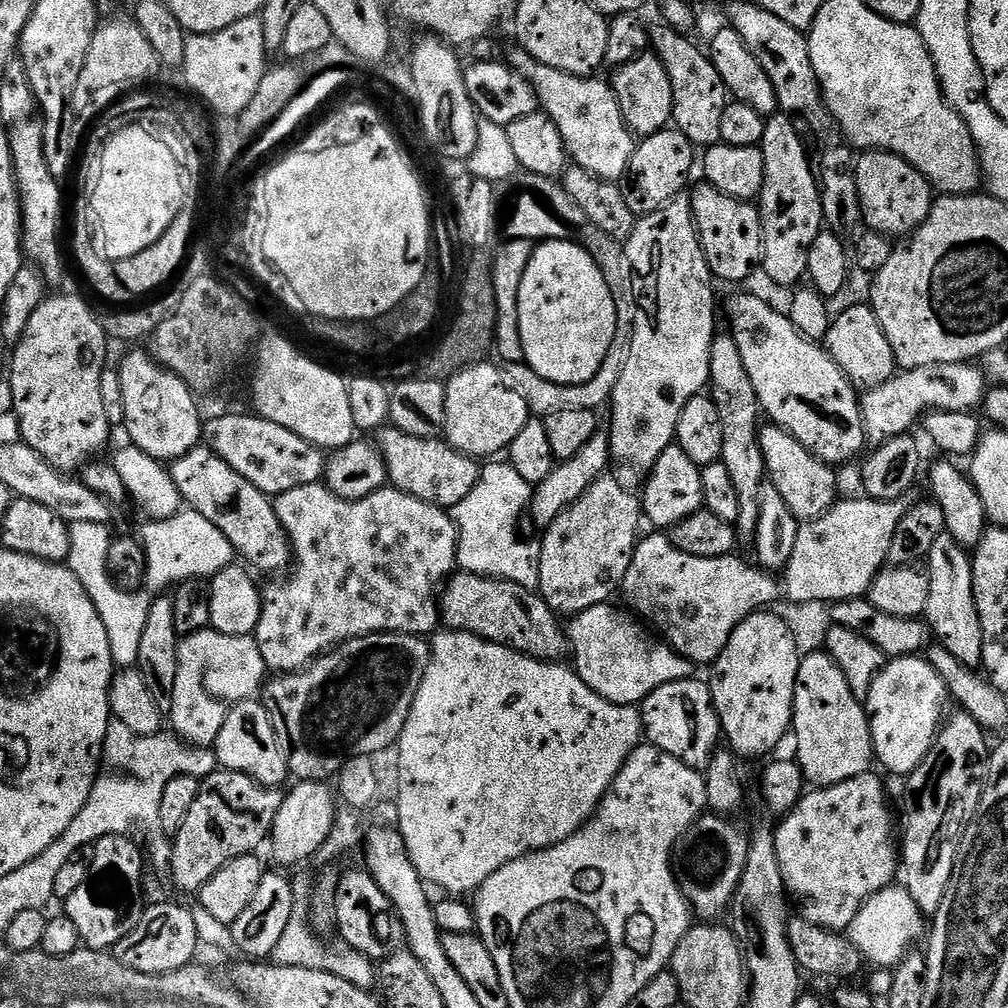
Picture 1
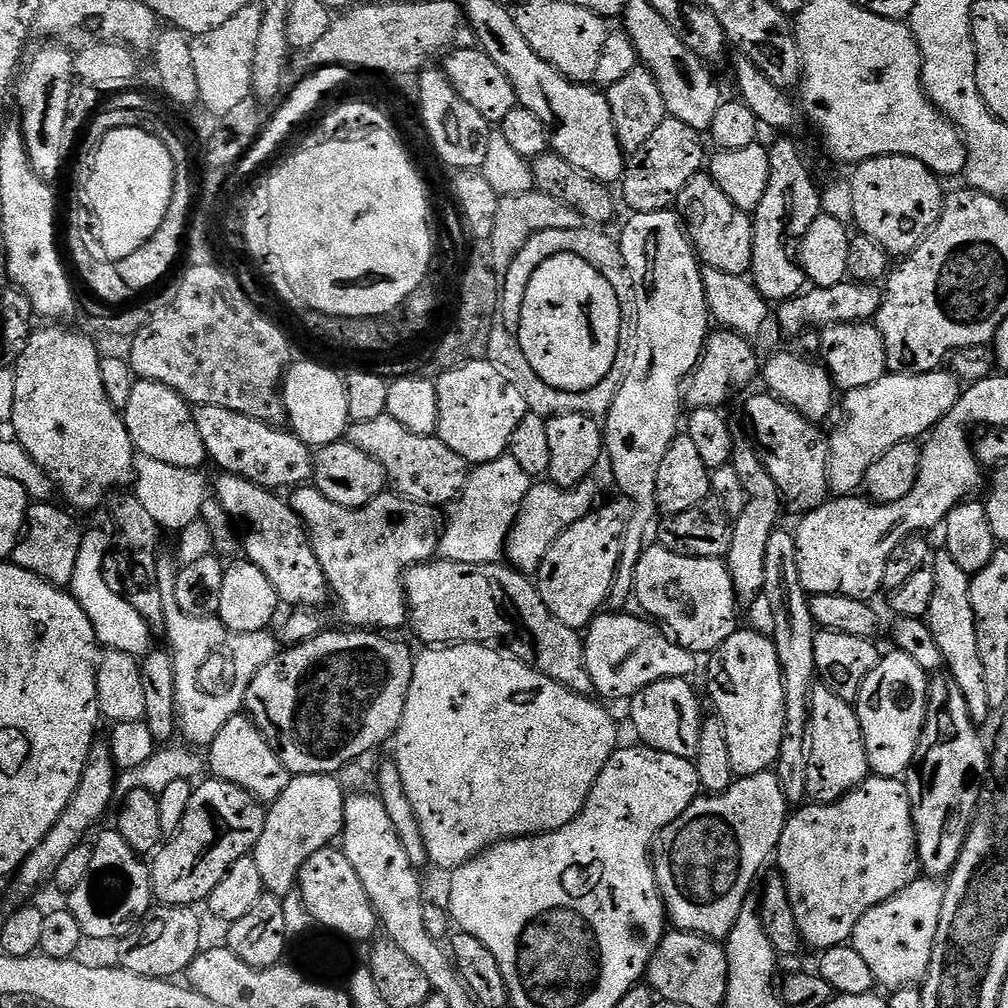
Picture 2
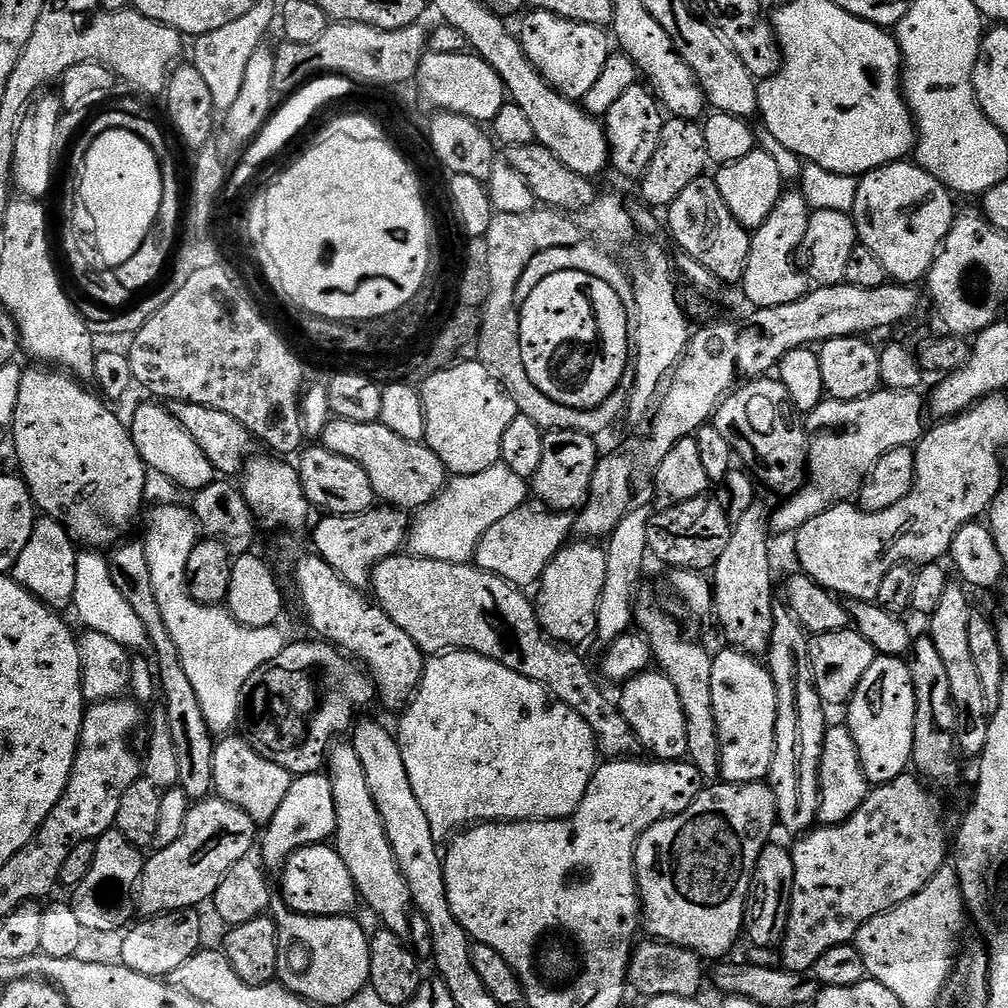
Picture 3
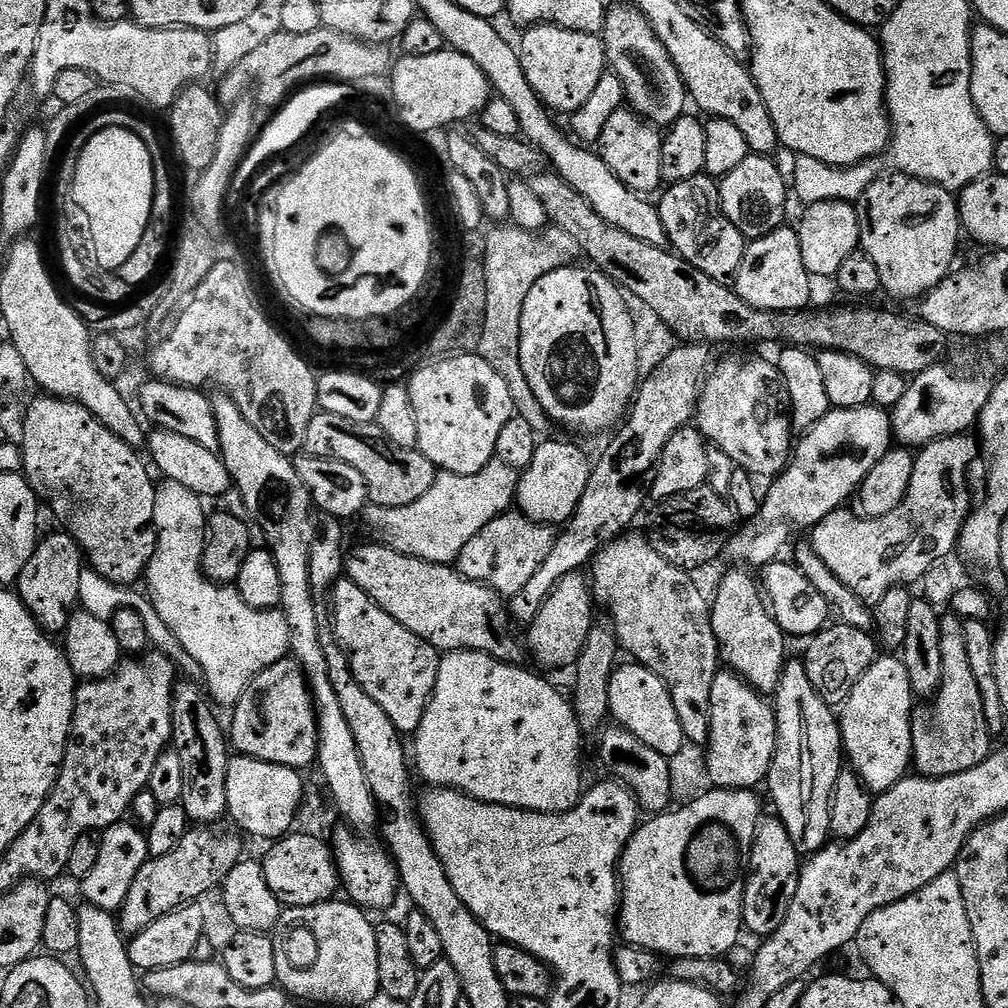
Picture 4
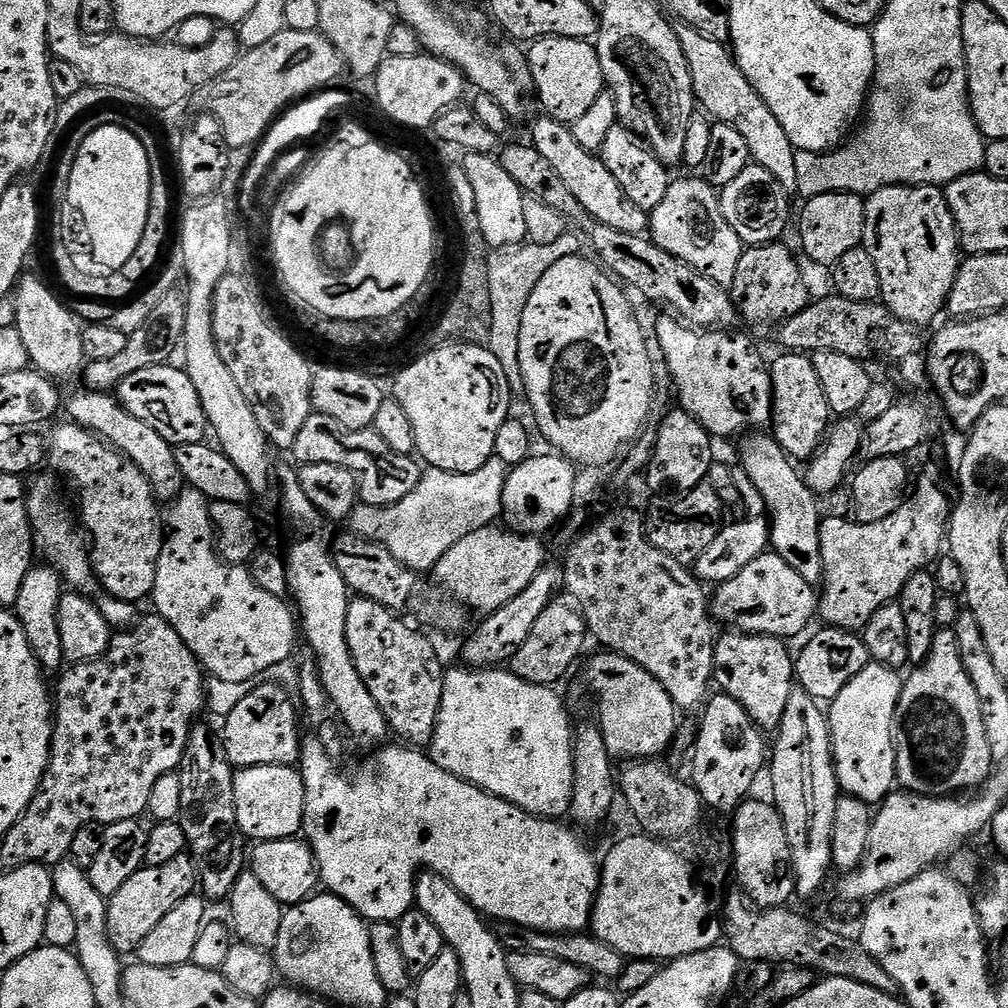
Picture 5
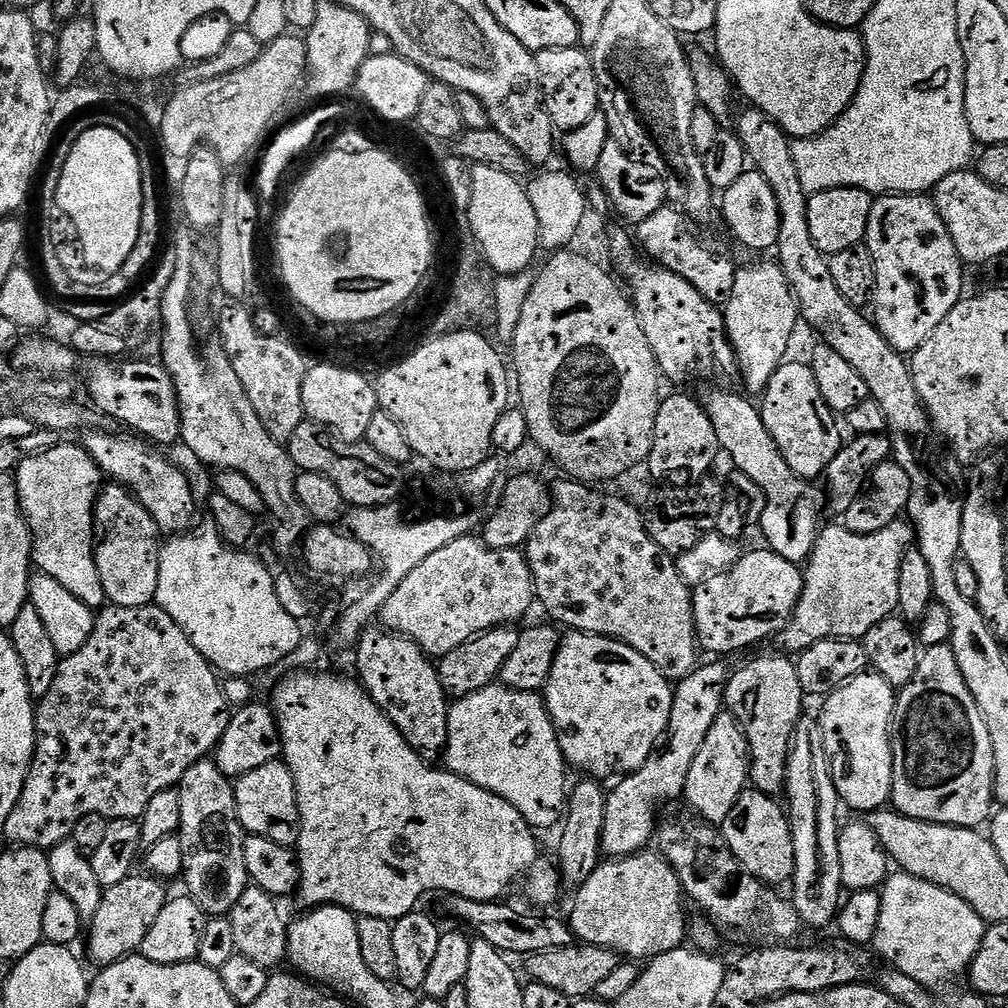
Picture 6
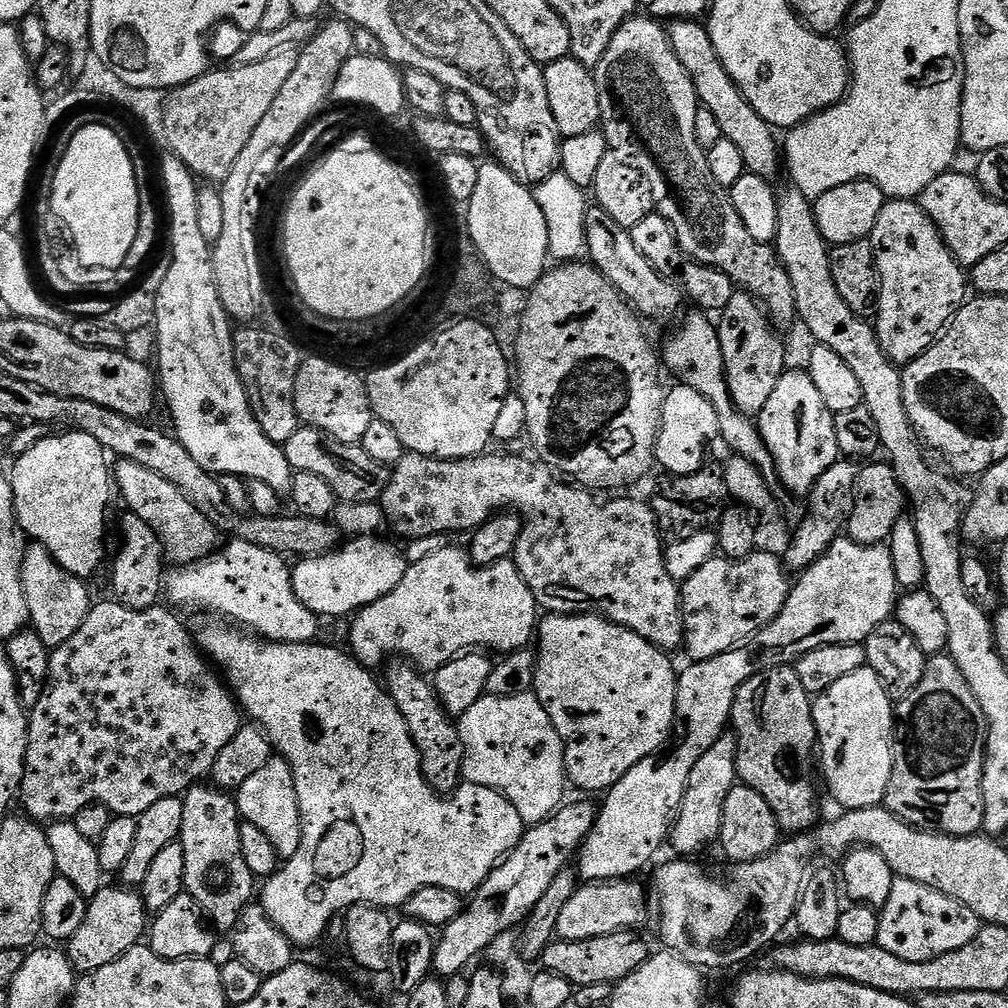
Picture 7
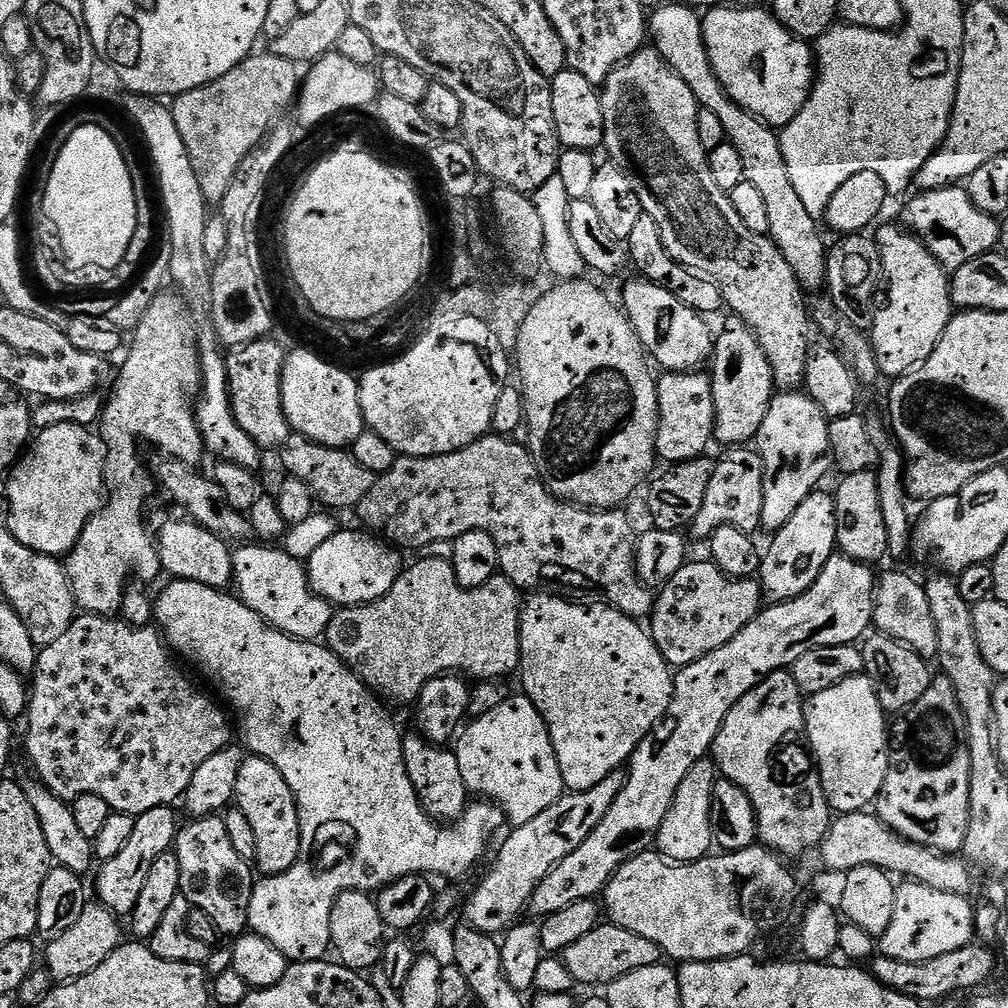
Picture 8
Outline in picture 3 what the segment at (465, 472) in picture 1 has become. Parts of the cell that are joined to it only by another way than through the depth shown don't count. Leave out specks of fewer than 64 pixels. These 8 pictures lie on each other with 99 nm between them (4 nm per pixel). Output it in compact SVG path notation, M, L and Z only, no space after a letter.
M333 418L328 421L324 432L318 437L319 443L330 454L342 454L342 458L350 458L350 462L358 462L362 470L370 478L370 486L374 486L377 501L401 510L419 510L425 508L437 494L444 489L450 479L450 473L444 467L442 458L434 454L423 442L406 442L406 438L398 438L394 430L390 430L379 422L354 422Z

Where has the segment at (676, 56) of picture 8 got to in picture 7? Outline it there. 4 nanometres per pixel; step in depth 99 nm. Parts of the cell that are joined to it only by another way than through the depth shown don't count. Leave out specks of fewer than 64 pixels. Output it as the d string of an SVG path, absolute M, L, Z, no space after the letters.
M699 19L673 20L667 25L666 31L670 46L674 46L674 54L678 54L678 62L682 62L686 74L690 74L690 82L694 82L700 107L714 114L724 139L734 142L741 152L745 169L761 176L763 180L772 180L775 172L782 168L782 148L778 140L776 144L777 133L771 124L760 117L758 110L746 102L742 90L738 90L730 74L726 74L726 66L722 66L722 58L718 58L714 42L710 42L707 27Z

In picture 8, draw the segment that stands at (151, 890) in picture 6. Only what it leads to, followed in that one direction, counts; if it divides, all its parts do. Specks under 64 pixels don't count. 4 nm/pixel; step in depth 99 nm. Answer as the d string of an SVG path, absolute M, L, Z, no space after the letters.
M90 902L66 934L58 934L58 938L47 941L48 949L45 952L43 949L42 964L49 977L56 982L67 982L90 974L90 970L98 970L98 966L102 966L102 962L106 962L106 958L110 958L125 939L126 928L120 925L120 920L121 917L104 904Z

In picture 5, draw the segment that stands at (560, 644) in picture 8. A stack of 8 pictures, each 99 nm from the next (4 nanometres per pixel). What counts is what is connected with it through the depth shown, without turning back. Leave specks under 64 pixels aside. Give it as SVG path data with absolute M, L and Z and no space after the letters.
M611 650L600 653L588 664L584 680L596 695L596 708L600 711L598 723L608 752L613 758L628 756L629 761L641 758L660 758L676 736L678 709L663 686L642 666L630 658Z

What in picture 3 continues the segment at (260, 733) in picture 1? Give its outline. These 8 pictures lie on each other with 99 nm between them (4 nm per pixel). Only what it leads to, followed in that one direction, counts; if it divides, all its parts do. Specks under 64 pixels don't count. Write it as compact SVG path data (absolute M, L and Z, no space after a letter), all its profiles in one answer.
M228 734L221 740L224 741L219 741L214 750L212 786L215 795L221 800L246 810L246 814L250 814L250 818L257 826L268 825L277 813L278 806L285 801L286 794L290 791L294 779L292 773L262 758L262 754L258 754L258 750L254 750L247 739L239 735Z

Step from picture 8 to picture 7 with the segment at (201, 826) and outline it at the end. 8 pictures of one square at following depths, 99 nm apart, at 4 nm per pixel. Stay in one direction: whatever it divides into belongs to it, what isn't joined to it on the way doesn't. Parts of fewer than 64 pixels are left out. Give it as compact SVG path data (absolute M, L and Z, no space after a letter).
M204 782L189 788L182 799L182 830L178 842L186 858L184 891L198 902L205 917L217 929L231 933L242 910L253 903L258 888L257 877L252 875L250 866L246 866L246 858L242 858L240 809L227 791Z

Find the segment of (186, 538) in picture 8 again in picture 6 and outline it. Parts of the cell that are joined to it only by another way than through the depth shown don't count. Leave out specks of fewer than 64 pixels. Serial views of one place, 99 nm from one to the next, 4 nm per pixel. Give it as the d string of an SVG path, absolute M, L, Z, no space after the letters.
M89 431L85 435L88 437L82 440L83 447L89 452L103 475L109 481L120 484L136 495L138 502L142 502L142 506L150 510L161 533L179 534L189 531L197 520L196 496L192 493L192 484L188 481L187 474L178 465L171 464L160 453L163 451L157 450L151 443L132 434L115 436L112 432L104 431Z

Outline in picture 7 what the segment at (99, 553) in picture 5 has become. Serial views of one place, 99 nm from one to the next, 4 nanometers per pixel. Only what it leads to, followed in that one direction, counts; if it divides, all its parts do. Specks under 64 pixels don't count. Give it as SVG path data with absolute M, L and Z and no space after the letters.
M131 514L125 515L120 524L120 549L112 560L111 599L130 610L146 610L161 603L162 593L166 588L166 561L160 539L154 534L142 518Z

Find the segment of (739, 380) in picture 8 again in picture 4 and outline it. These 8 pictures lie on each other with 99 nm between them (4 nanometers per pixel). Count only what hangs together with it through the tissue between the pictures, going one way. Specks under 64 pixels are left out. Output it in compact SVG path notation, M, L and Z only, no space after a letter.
M785 226L751 241L744 249L742 266L736 275L735 292L754 310L799 312L812 300L813 277L802 262L802 246L795 227Z

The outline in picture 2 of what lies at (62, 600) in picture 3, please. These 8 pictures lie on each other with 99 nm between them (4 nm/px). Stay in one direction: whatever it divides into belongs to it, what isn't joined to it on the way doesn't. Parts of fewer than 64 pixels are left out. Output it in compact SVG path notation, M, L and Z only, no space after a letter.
M36 502L29 507L24 535L20 537L14 560L21 568L30 570L54 587L67 589L74 576L79 548L83 542L82 528L76 525L77 517L71 511L63 507L55 508L54 505L52 502Z

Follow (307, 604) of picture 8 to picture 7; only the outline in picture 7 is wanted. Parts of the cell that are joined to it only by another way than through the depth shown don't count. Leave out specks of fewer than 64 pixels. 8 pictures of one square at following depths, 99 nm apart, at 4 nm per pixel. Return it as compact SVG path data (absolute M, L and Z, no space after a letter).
M235 538L227 542L225 548L223 545L198 563L176 566L167 573L167 603L177 609L192 608L195 604L209 608L220 615L217 617L235 622L274 644L313 643L321 621L298 602L292 586L292 568L284 565L285 557Z

